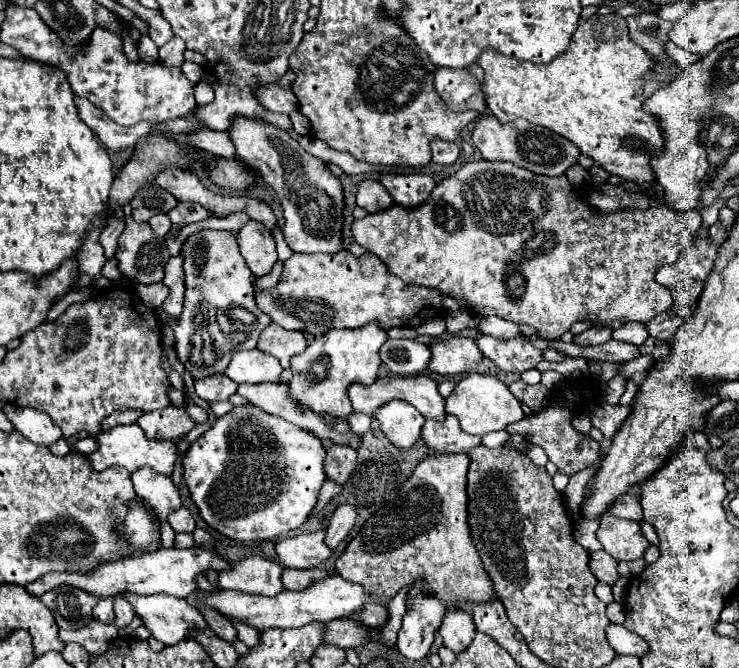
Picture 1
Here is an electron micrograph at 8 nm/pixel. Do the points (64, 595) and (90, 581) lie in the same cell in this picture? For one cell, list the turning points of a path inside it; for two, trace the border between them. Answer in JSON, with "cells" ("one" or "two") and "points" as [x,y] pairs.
{"cells":"two","points":[[40,597],[45,592],[50,592],[59,586],[69,585],[80,588],[85,592],[93,593],[93,596],[99,599]]}

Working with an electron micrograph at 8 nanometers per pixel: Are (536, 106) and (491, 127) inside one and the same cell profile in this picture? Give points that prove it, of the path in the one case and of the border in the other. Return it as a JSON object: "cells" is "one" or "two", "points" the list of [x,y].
{"cells":"two","points":[[489,112],[493,113],[501,124],[514,122],[518,119],[522,121],[528,120],[530,123],[544,126],[563,136]]}

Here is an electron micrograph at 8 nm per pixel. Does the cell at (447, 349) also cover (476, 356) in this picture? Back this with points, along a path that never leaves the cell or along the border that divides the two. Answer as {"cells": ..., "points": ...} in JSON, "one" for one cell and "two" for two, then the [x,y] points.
{"cells":"one","points":[[461,352]]}

